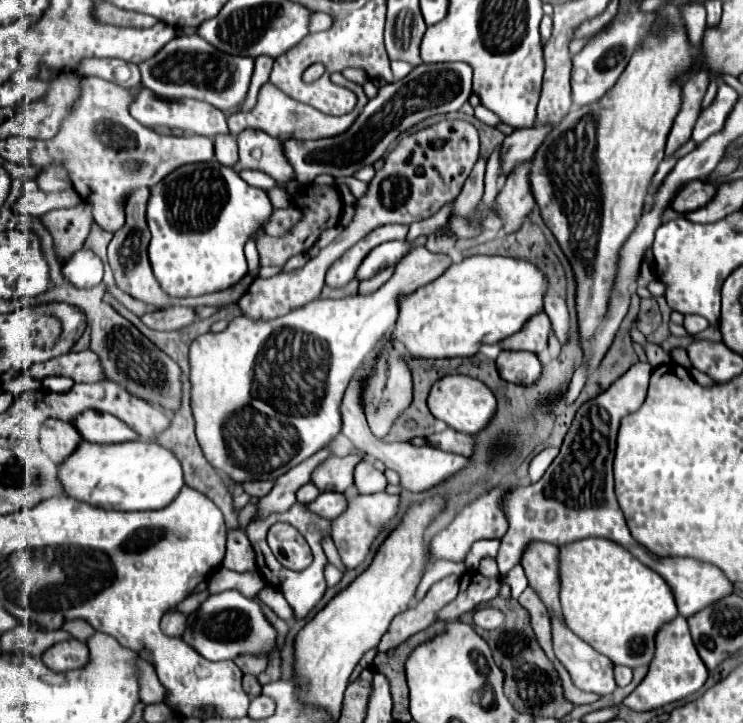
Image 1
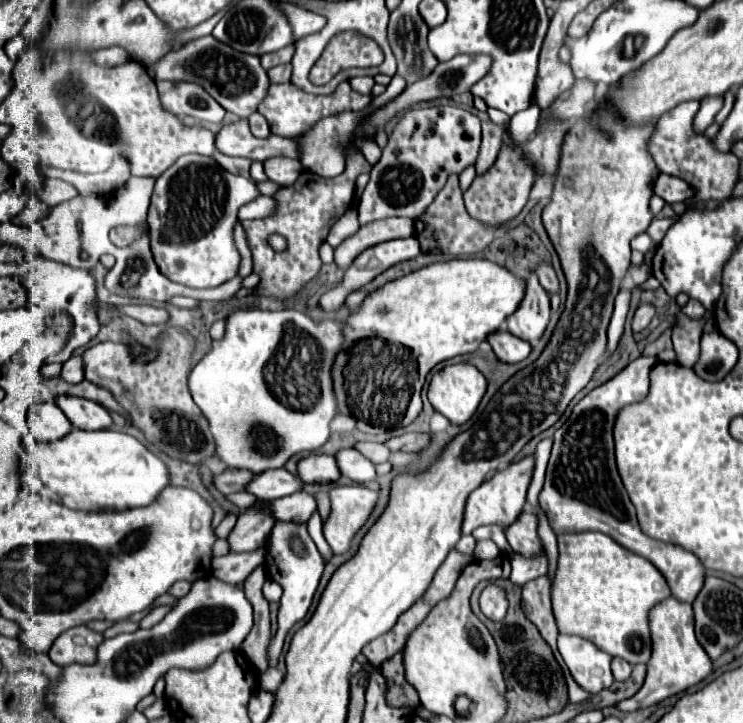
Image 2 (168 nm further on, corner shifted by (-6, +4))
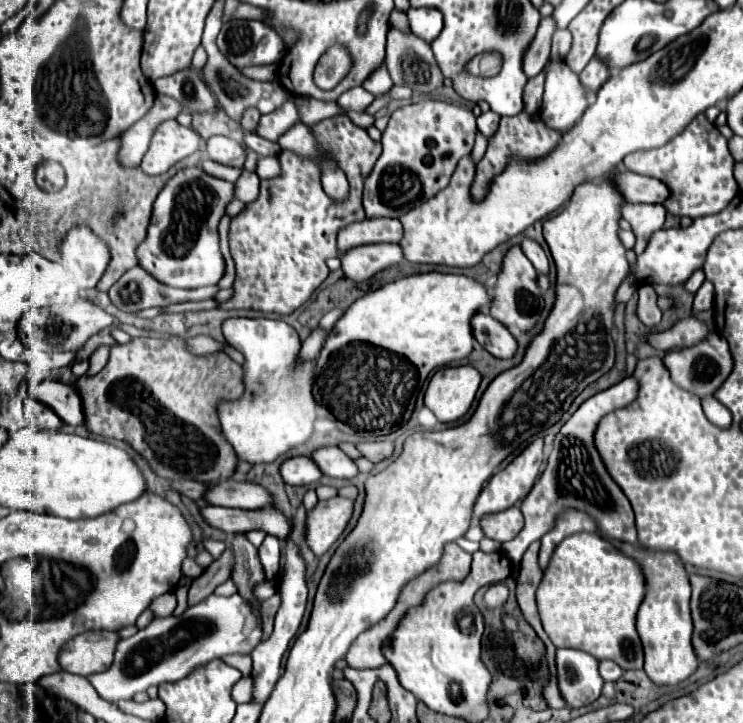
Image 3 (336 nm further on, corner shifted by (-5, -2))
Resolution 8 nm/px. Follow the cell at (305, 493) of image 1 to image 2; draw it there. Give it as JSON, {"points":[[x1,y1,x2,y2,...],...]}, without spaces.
{"points":[[285,468,279,470,265,470,257,478,253,478,253,484,247,488,247,492,255,494,257,500,277,500,295,492,301,492,305,482,291,474]]}

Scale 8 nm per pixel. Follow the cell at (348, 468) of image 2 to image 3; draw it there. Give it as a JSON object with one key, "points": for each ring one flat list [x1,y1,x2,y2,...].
{"points":[[322,446,310,454,310,458,320,466,324,476,332,478,354,478,358,474,356,464,338,446]]}

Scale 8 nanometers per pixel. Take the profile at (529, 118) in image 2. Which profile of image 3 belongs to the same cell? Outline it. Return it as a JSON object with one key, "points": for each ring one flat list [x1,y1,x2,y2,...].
{"points":[[545,68,532,80,528,80,526,88,524,88,524,108,528,112,536,112,542,104,542,92,544,92,546,70]]}

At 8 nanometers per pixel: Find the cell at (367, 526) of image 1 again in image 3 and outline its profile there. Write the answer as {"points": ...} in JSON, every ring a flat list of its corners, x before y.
{"points":[[336,496,306,512,306,544,316,556,322,556,338,540,352,516,352,506,352,500]]}

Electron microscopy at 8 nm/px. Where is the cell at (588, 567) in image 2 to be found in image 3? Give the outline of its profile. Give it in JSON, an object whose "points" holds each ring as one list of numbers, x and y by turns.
{"points":[[578,532,564,538,548,566,544,568,542,582,536,590,536,602,542,626,556,648,580,648,596,660,614,660,622,670,638,670,644,664,640,636,636,632,636,612,644,600,644,576,632,558,620,554,608,540,592,532]]}

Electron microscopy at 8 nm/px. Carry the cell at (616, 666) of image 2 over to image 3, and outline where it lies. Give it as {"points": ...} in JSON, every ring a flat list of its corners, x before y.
{"points":[[600,660,600,662,598,662,598,672,600,672,600,676,602,676,606,682,614,682,614,680,618,680,618,678,622,676,620,666,618,666,616,662,610,662,610,660]]}

